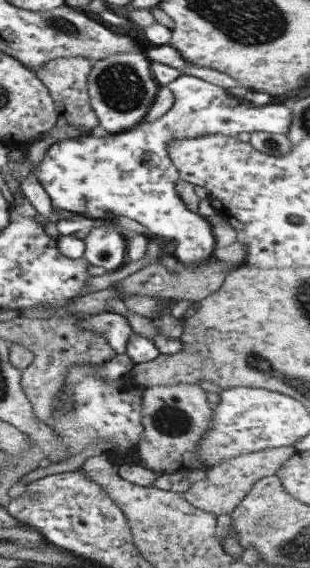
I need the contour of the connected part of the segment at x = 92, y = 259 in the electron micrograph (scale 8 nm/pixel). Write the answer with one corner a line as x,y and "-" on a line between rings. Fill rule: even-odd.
114,226
92,228
84,240
83,256
91,265
113,272
126,264
127,242

